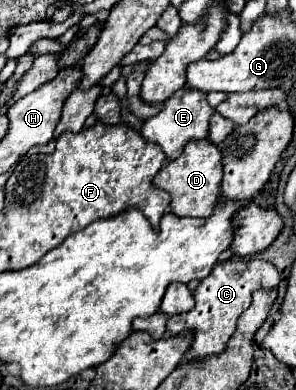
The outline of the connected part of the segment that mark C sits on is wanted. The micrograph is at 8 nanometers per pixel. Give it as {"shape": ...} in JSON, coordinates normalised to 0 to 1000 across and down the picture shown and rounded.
{"shape":[[[777,664],[757,674],[723,679],[716,700],[676,721],[676,731],[655,746],[662,782],[635,803],[581,808],[561,828],[561,849],[574,859],[601,859],[615,849],[649,854],[649,885],[642,900],[662,900],[635,926],[642,931],[682,931],[696,915],[743,910],[764,895],[770,869],[784,864],[797,844],[797,823],[818,808],[824,792],[838,792],[851,772],[851,751],[865,741],[932,741],[946,726],[946,700],[932,685],[905,669],[851,664],[851,669],[818,669],[818,664]]]}

